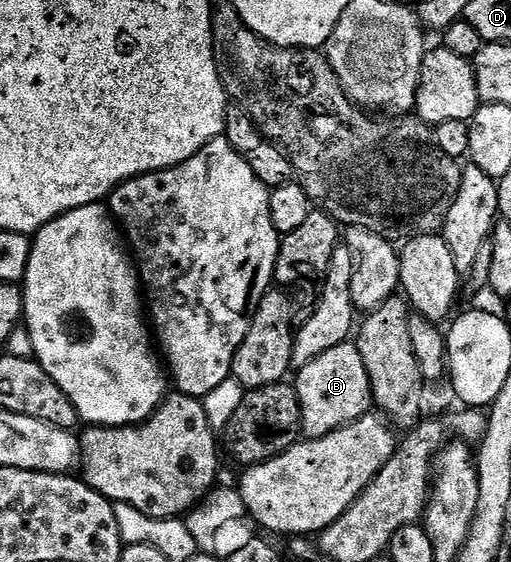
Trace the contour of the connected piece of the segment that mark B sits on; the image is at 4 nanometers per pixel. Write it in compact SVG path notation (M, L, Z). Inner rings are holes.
M349 340L322 352L310 364L295 371L296 395L300 401L300 429L305 439L321 438L373 409L372 389L355 341Z

